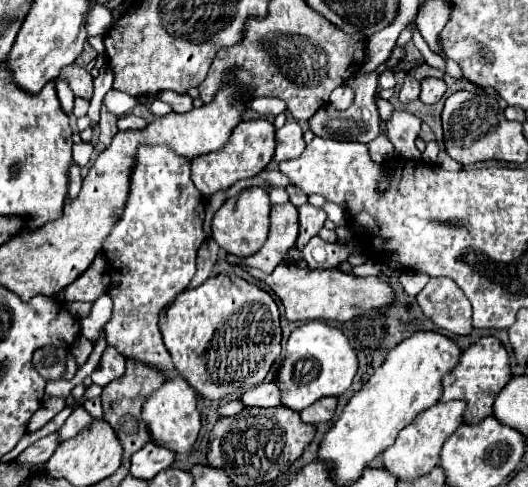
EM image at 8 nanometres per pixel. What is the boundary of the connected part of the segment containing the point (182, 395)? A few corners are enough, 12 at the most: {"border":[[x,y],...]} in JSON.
{"border":[[179,375],[143,401],[163,447],[191,449],[201,429],[197,395]]}

